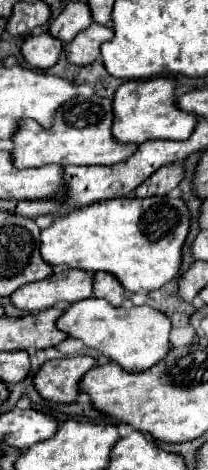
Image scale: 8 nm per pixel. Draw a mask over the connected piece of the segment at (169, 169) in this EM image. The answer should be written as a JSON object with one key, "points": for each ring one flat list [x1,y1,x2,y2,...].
{"points":[[168,164,160,170,156,170,144,184,136,188,136,196,148,198,148,196,166,196,172,188,176,188,184,178,184,168,176,164]]}

